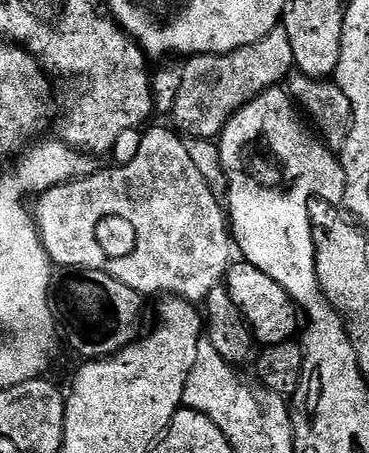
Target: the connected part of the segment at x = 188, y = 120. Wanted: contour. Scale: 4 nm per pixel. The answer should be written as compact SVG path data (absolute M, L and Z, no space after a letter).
M283 24L246 48L229 54L193 54L185 62L188 63L182 66L182 88L178 88L178 100L174 100L170 118L176 121L175 129L188 138L209 140L219 139L224 125L252 98L279 87L293 73L296 64L290 36L286 36Z

